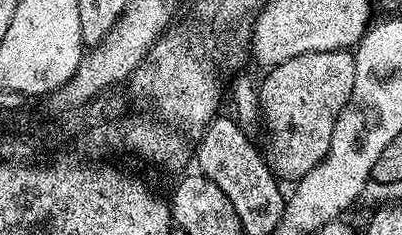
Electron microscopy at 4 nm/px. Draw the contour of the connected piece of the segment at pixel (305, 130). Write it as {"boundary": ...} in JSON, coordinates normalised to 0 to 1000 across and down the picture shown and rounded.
{"boundary":[[[871,213],[781,217],[749,226],[749,243],[729,243],[699,277],[672,289],[642,357],[644,468],[652,519],[664,519],[664,574],[674,587],[674,660],[669,694],[687,749],[706,745],[721,770],[739,770],[769,719],[786,711],[808,668],[818,634],[818,600],[828,583],[833,506],[858,464],[878,396],[878,311],[883,306],[883,238]]]}

